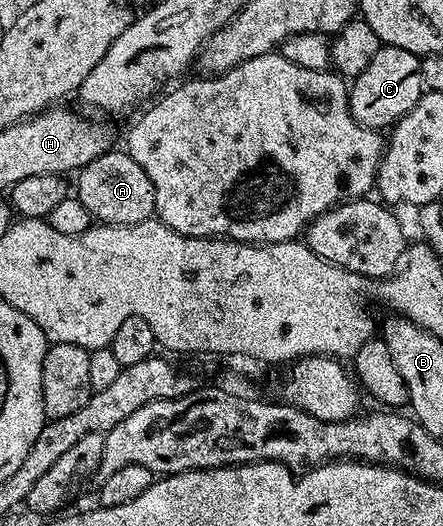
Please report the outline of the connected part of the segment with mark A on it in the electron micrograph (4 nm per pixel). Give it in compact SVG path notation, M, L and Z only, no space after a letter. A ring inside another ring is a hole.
M109 151L83 165L74 177L74 196L101 225L133 225L149 220L156 212L154 183L134 163L127 151Z

